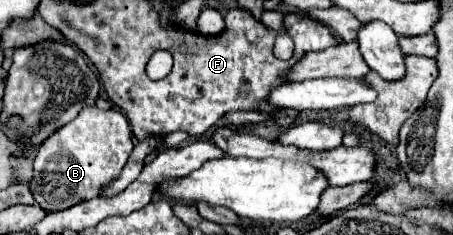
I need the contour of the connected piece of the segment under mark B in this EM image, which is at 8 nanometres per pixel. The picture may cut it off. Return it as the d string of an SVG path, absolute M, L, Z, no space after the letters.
M84 108L72 122L52 134L34 158L30 192L44 212L60 212L100 196L122 172L134 148L132 130L120 110Z

